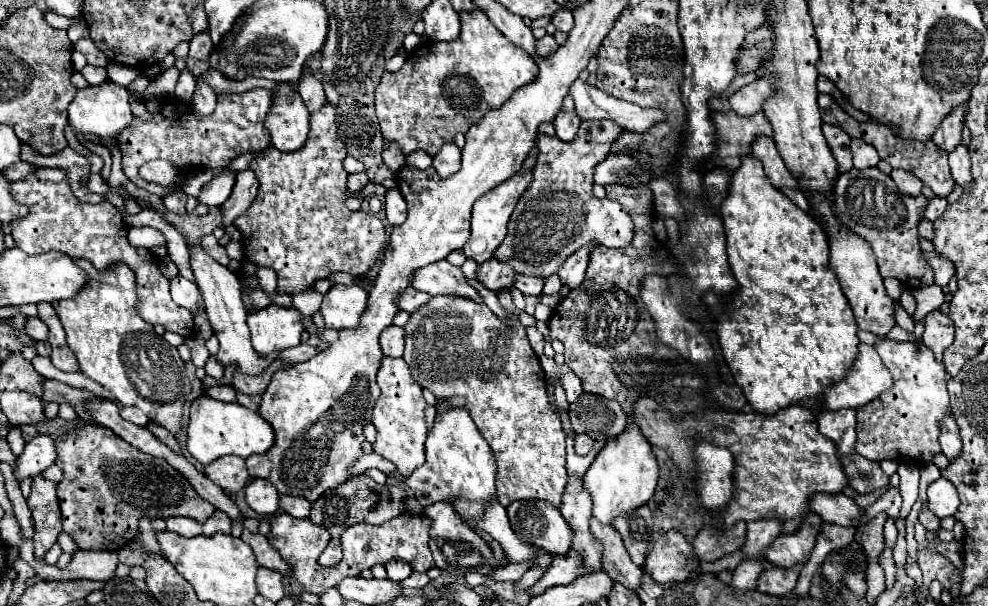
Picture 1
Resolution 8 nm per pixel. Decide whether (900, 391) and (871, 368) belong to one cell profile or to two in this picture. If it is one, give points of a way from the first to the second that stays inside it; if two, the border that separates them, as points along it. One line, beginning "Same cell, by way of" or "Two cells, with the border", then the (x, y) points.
Two cells, with the border (869, 402), (878, 398), (893, 385), (893, 377), (890, 375), (889, 369), (885, 368), (885, 365), (882, 363), (881, 357), (875, 350), (874, 345)

